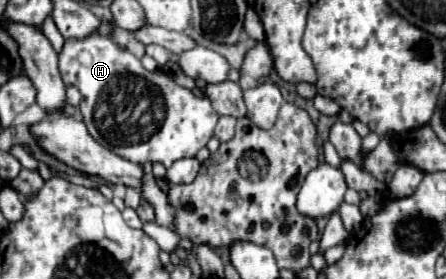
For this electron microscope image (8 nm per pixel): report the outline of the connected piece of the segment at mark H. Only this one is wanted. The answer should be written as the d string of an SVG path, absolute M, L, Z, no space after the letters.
M93 33L85 39L65 39L65 45L59 53L59 73L65 87L73 85L81 93L79 109L91 137L95 137L95 141L99 141L105 149L133 163L163 163L169 169L177 159L195 157L197 151L203 149L213 137L219 115L207 97L197 97L191 89L177 85L171 75L161 69L147 71L141 65L141 59L137 59L127 49L119 49L109 37L101 33Z

